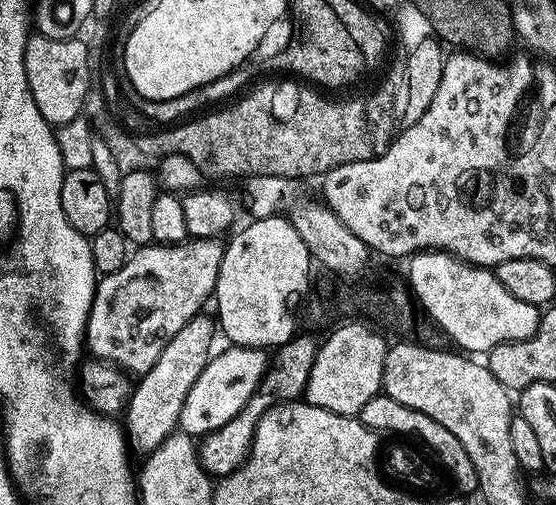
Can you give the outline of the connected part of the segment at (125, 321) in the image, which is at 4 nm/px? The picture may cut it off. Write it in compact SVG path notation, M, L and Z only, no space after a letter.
M195 237L176 245L150 243L134 248L127 263L119 271L106 273L97 282L97 290L91 303L89 322L85 328L85 345L98 361L107 361L130 375L151 371L163 355L163 347L192 317L198 316L205 300L214 296L219 267L223 263L225 245L216 237Z

